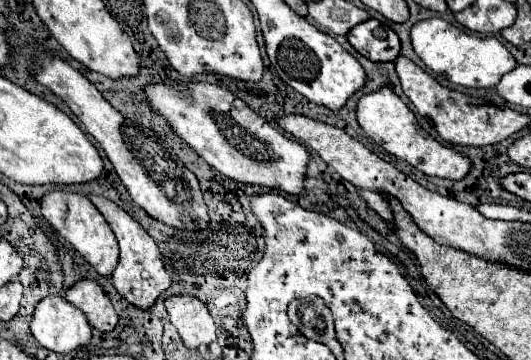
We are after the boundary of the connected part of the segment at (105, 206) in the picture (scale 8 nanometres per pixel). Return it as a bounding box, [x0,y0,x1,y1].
[91,195,171,309]

